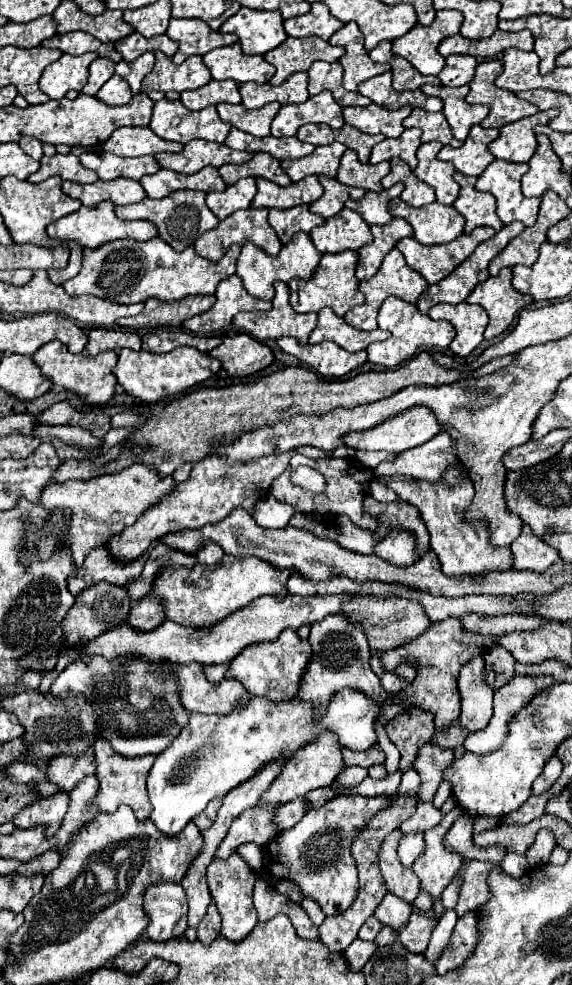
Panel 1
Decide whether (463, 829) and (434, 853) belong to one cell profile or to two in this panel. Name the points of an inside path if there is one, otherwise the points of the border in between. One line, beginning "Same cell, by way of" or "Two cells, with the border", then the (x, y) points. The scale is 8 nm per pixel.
Two cells, with the border (465, 862), (463, 856), (458, 855), (458, 852), (450, 851), (445, 846), (444, 837), (451, 829), (451, 826), (466, 813)

